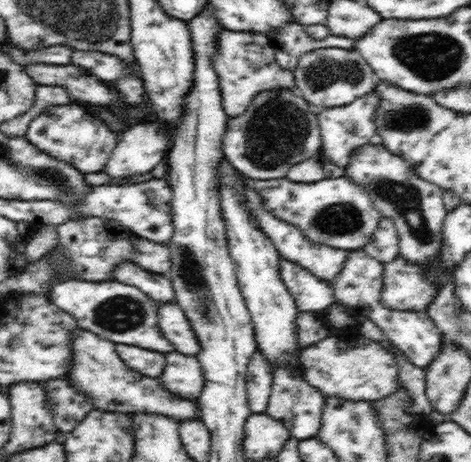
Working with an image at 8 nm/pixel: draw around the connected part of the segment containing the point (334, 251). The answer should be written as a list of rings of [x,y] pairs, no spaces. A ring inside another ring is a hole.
[[[247,179],[245,180],[245,188],[243,188],[243,205],[251,211],[255,223],[261,227],[261,231],[265,232],[267,238],[271,239],[271,242],[277,247],[279,254],[285,260],[294,262],[295,264],[301,265],[306,268],[311,275],[323,280],[333,282],[337,277],[337,274],[343,264],[347,262],[347,256],[349,256],[349,251],[340,250],[339,248],[331,248],[330,246],[325,246],[324,244],[313,244],[305,235],[300,231],[301,228],[296,226],[291,226],[278,218],[275,218],[271,212],[265,210],[263,206],[262,198],[259,194],[254,191],[252,186],[248,186]]]

